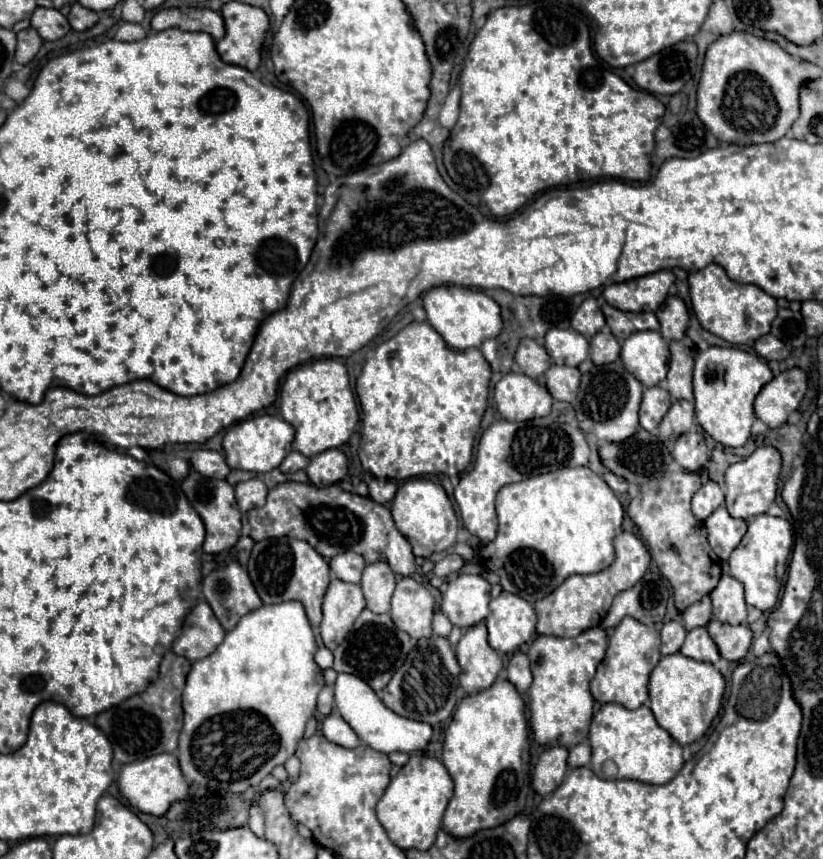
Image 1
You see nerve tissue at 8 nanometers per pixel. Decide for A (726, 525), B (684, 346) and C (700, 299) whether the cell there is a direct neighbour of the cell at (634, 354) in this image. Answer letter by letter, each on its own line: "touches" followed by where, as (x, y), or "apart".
A: apart
B: touches (668, 364)
C: apart

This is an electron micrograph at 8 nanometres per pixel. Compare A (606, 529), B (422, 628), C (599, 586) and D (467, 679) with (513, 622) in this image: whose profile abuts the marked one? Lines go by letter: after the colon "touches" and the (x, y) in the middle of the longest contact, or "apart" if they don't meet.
A: touches (519, 596)
B: apart
C: touches (536, 619)
D: touches (488, 641)

